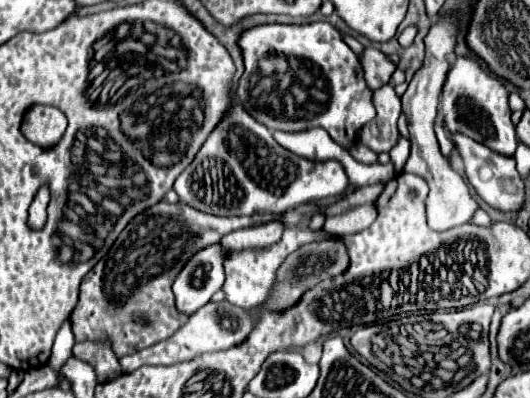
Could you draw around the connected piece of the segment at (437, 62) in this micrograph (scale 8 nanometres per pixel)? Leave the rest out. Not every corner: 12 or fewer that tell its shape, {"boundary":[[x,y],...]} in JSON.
{"boundary":[[457,20],[433,22],[401,96],[405,172],[427,180],[427,222],[449,230],[479,208],[439,152],[435,118]]}

